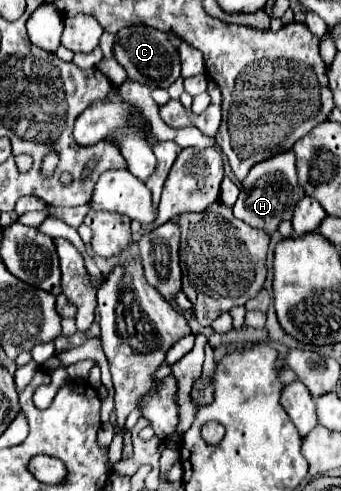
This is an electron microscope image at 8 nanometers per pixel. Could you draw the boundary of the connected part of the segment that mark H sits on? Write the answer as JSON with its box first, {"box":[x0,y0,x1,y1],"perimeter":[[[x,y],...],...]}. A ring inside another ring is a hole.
{"box":[234,153,302,235],"perimeter":[[[280,153],[268,161],[262,161],[254,165],[248,173],[248,177],[242,181],[242,189],[238,195],[238,201],[234,203],[234,217],[242,219],[254,229],[262,229],[268,235],[278,229],[282,221],[290,221],[296,203],[302,199],[302,191],[298,185],[296,165],[294,165],[294,153]]]}

